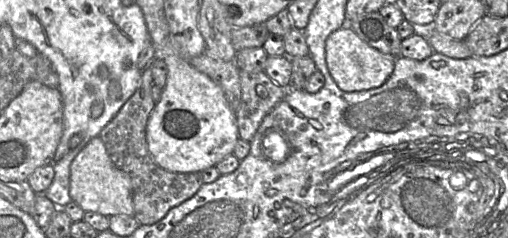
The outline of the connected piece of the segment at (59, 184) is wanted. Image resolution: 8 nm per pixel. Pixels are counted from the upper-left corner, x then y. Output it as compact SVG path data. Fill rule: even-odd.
M82 146L70 150L62 159L53 162L55 175L45 195L59 208L65 207L70 201L70 166Z

